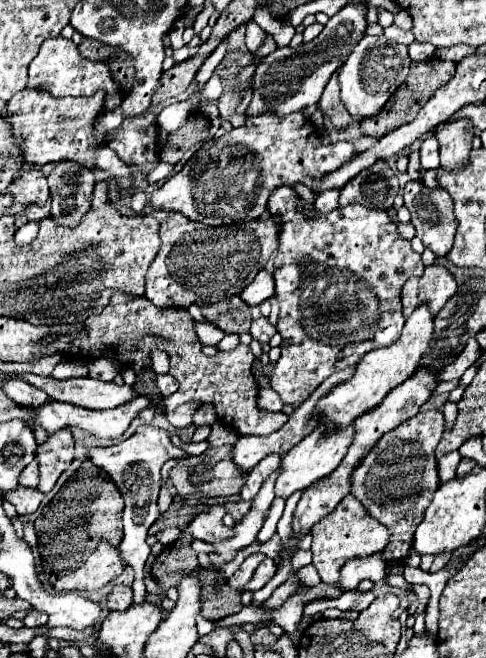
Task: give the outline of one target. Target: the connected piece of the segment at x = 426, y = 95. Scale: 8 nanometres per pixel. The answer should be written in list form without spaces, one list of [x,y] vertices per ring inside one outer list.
[[[431,58],[431,60],[423,60],[423,62],[411,62],[411,72],[409,72],[407,80],[397,88],[397,92],[389,98],[387,106],[377,116],[361,120],[361,132],[365,136],[383,138],[385,134],[393,132],[395,128],[407,124],[409,120],[413,120],[417,116],[419,108],[435,94],[435,90],[439,90],[441,86],[445,86],[451,80],[453,74],[455,74],[455,62],[449,62],[449,60]]]

